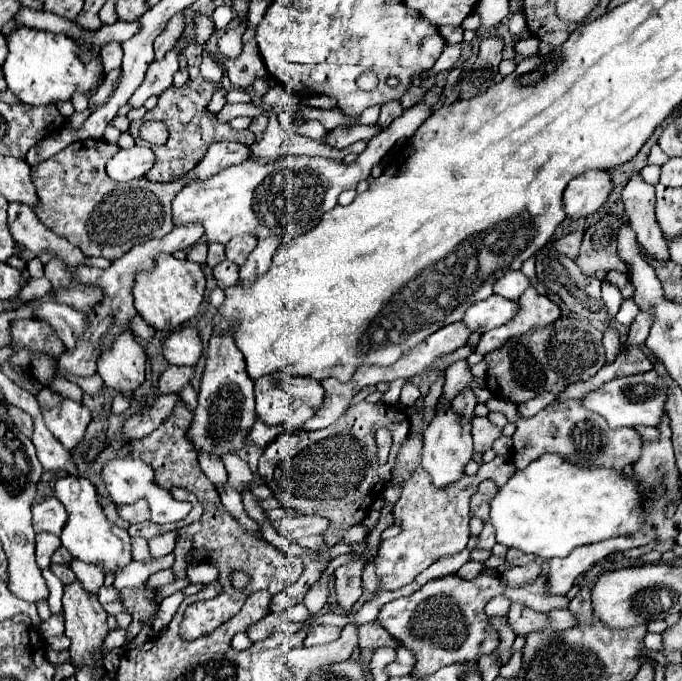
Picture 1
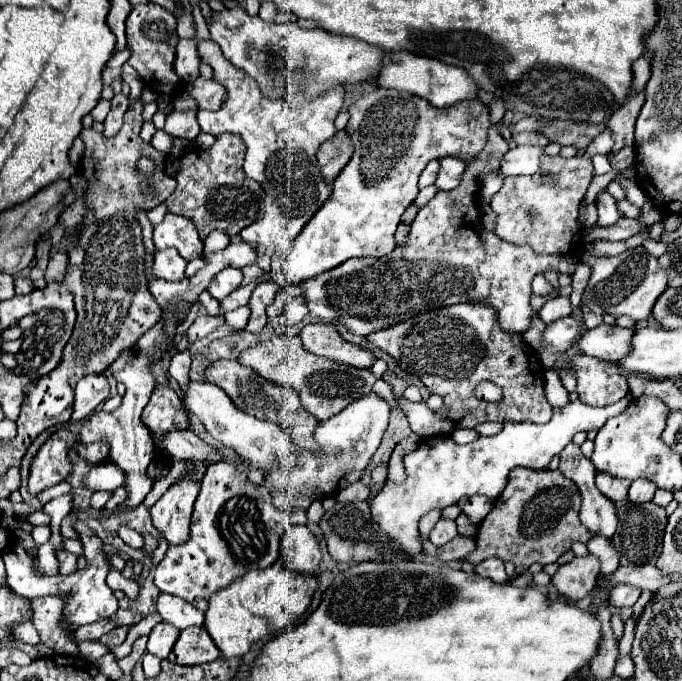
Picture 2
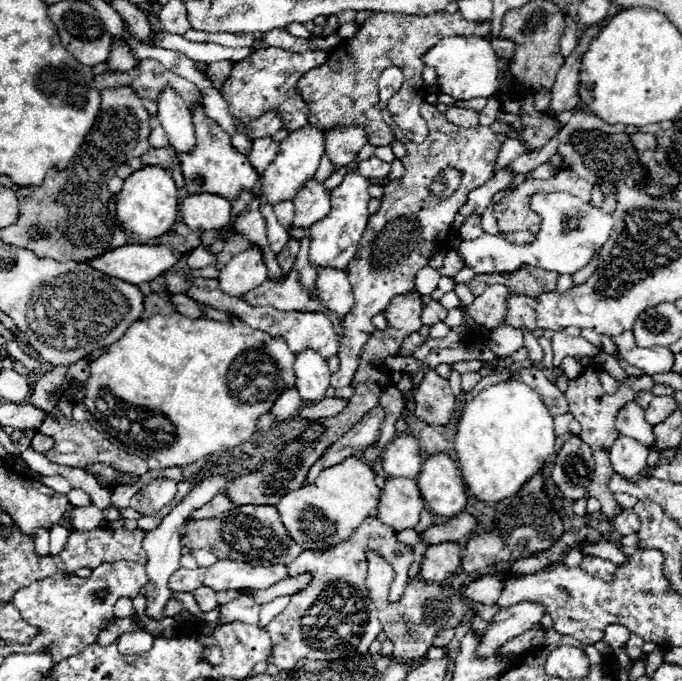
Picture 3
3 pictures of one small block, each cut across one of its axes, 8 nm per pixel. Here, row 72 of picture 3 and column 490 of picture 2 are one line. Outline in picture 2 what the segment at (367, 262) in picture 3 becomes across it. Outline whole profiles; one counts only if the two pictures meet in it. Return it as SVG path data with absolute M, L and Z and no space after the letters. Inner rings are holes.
M480 382L480 384L476 386L474 394L476 394L478 399L490 403L500 402L500 400L502 400L502 388L496 386L494 382Z

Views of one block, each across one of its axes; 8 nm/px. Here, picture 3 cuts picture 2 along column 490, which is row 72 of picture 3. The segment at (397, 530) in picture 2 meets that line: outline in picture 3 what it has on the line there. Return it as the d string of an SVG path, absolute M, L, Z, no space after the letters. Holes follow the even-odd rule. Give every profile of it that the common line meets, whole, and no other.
M448 36L442 38L434 48L430 48L422 56L424 66L432 66L438 74L438 90L456 100L472 100L472 98L490 98L500 90L498 82L498 58L486 38L464 38L464 36Z

